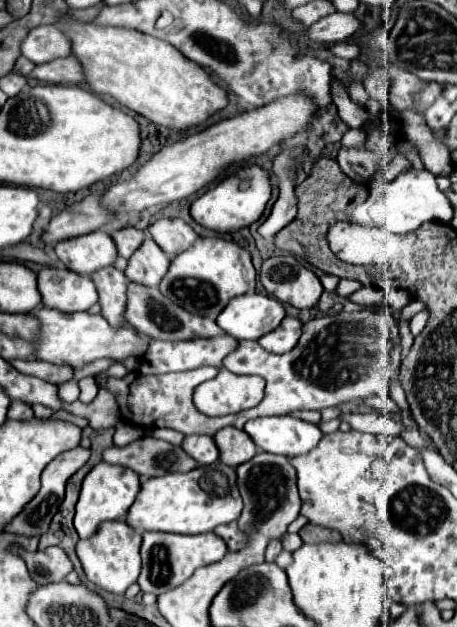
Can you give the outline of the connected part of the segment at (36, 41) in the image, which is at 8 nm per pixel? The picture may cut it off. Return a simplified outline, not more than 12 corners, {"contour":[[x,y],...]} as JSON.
{"contour":[[54,25],[32,29],[20,53],[36,65],[72,55]]}

